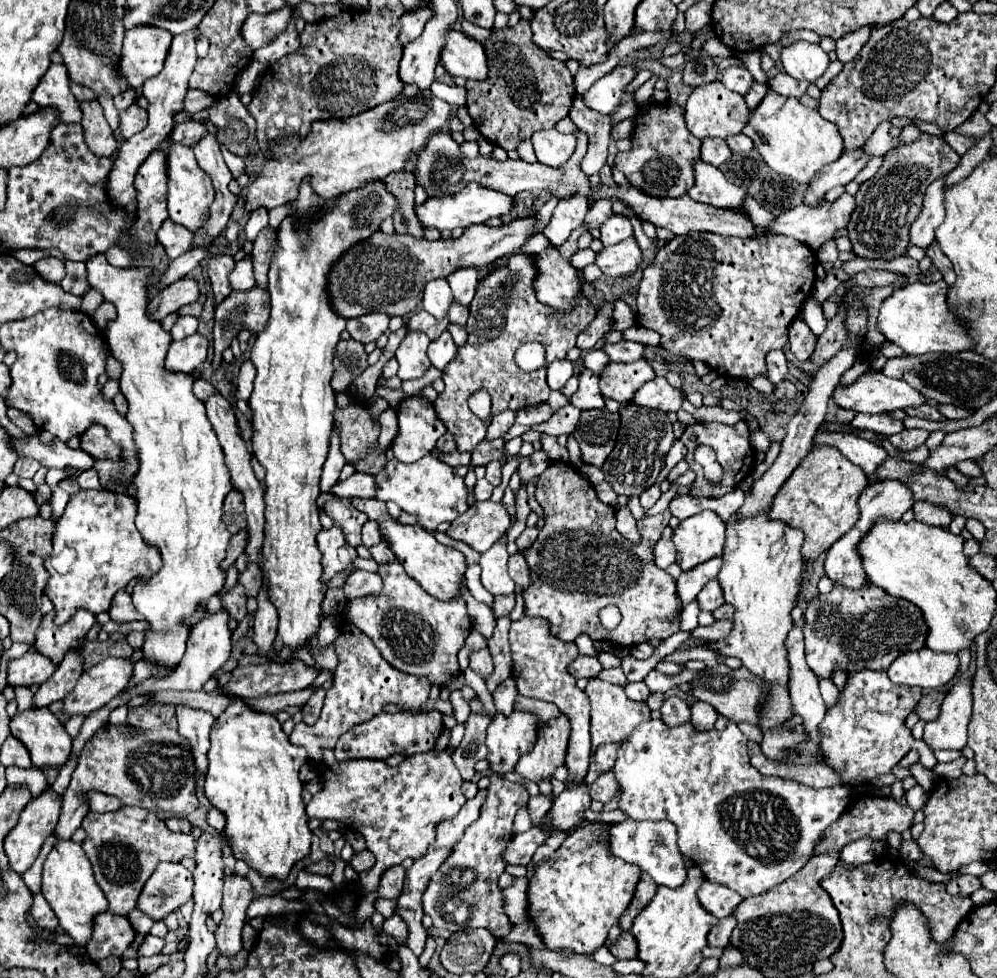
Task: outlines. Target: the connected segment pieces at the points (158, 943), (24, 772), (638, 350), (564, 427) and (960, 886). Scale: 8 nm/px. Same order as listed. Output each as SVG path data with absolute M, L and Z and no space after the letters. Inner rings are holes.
M147 934L143 944L139 946L139 956L155 956L155 954L159 954L163 950L163 946L165 946L163 938L155 938L155 936Z
M9 766L7 768L7 782L9 784L27 784L29 790L33 792L33 796L39 796L45 788L47 788L47 780L43 776L41 770L33 770L33 768L15 768Z
M617 342L617 344L605 344L603 348L609 358L613 362L637 362L643 358L643 350L645 346L643 344L637 344L637 342Z
M565 406L561 410L557 410L547 424L539 424L539 426L533 426L533 430L539 430L539 432L545 432L549 436L559 436L559 434L569 434L575 430L577 422L579 422L579 416L581 416L581 410L577 410L575 406Z
M953 874L951 880L945 882L945 886L947 886L949 894L971 896L977 888L981 888L981 880L977 876L969 876L969 874Z

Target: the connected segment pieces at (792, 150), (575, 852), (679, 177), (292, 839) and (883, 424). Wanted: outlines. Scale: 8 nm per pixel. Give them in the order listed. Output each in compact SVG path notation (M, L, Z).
M769 90L757 110L751 112L743 132L753 140L771 170L801 184L809 184L823 166L835 162L843 154L843 138L837 126L821 118L817 110L799 104L797 98L787 98L773 90Z
M583 822L567 834L551 860L535 866L535 878L529 882L529 914L549 950L571 948L579 954L593 954L607 942L609 930L619 924L621 914L633 900L637 882L641 880L641 868L617 858L609 850L609 826L607 822Z
M667 102L663 106L651 106L647 112L637 114L633 148L629 152L619 152L615 156L615 164L617 170L621 170L627 180L641 192L655 198L679 198L687 194L687 190L695 182L691 160L699 158L699 148L701 140L687 130L681 108Z
M229 696L231 704L215 720L211 728L211 748L207 752L209 770L205 774L205 794L211 804L227 814L225 834L231 840L231 850L235 858L245 860L249 866L257 868L261 876L287 878L291 866L309 854L311 830L307 828L305 804L301 800L301 780L299 768L307 762L305 750L291 744L281 730L279 720L273 714L263 714L251 708L243 698Z
M855 414L851 424L855 428L867 428L867 430L879 432L883 436L897 434L897 432L901 432L905 428L901 420L895 420L895 418L887 416L887 414Z

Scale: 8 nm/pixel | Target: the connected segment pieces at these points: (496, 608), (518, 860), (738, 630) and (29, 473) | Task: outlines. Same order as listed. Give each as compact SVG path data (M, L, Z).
M503 594L503 596L495 596L495 604L493 604L493 614L495 614L495 618L511 614L513 606L515 606L515 594Z
M529 828L527 832L523 834L515 834L513 840L507 844L507 850L505 850L505 860L509 864L529 864L535 850L545 844L549 832L545 828Z
M765 508L759 516L753 518L745 518L737 512L727 522L723 568L717 576L725 594L725 602L735 606L737 612L733 616L735 620L733 632L725 640L711 644L711 648L721 652L723 656L741 658L745 668L749 668L755 676L761 676L765 682L769 682L769 688L773 692L769 694L761 710L759 728L763 732L761 742L763 754L777 762L781 762L785 750L795 748L805 738L805 734L781 728L781 724L793 716L787 692L789 662L783 642L789 630L793 628L789 612L797 606L797 596L801 592L799 588L803 562L801 544L803 544L801 530L791 528L781 520L771 520L769 508Z
M19 458L17 464L15 464L15 474L19 478L33 478L33 474L39 470L39 462L35 458Z

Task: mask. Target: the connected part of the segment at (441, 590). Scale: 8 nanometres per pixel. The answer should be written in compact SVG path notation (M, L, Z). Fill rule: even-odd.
M351 498L351 504L365 512L369 516L369 520L375 520L379 524L379 532L383 536L383 540L389 544L389 548L393 550L393 554L397 556L397 560L403 564L403 568L435 598L455 598L459 596L459 582L465 574L465 558L459 550L445 546L441 542L437 542L435 534L425 530L419 524L401 524L397 518L389 516L385 502L381 500L363 500L363 498Z

